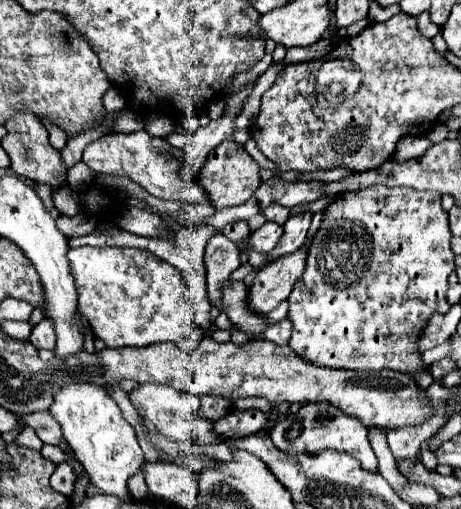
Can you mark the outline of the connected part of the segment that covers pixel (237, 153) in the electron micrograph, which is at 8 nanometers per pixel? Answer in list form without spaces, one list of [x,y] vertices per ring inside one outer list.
[[[227,139],[219,143],[219,147],[211,151],[211,155],[207,155],[207,163],[201,167],[201,173],[199,173],[199,183],[205,189],[207,199],[215,209],[237,206],[236,199],[238,202],[249,199],[261,185],[259,165],[247,155],[241,143]]]

